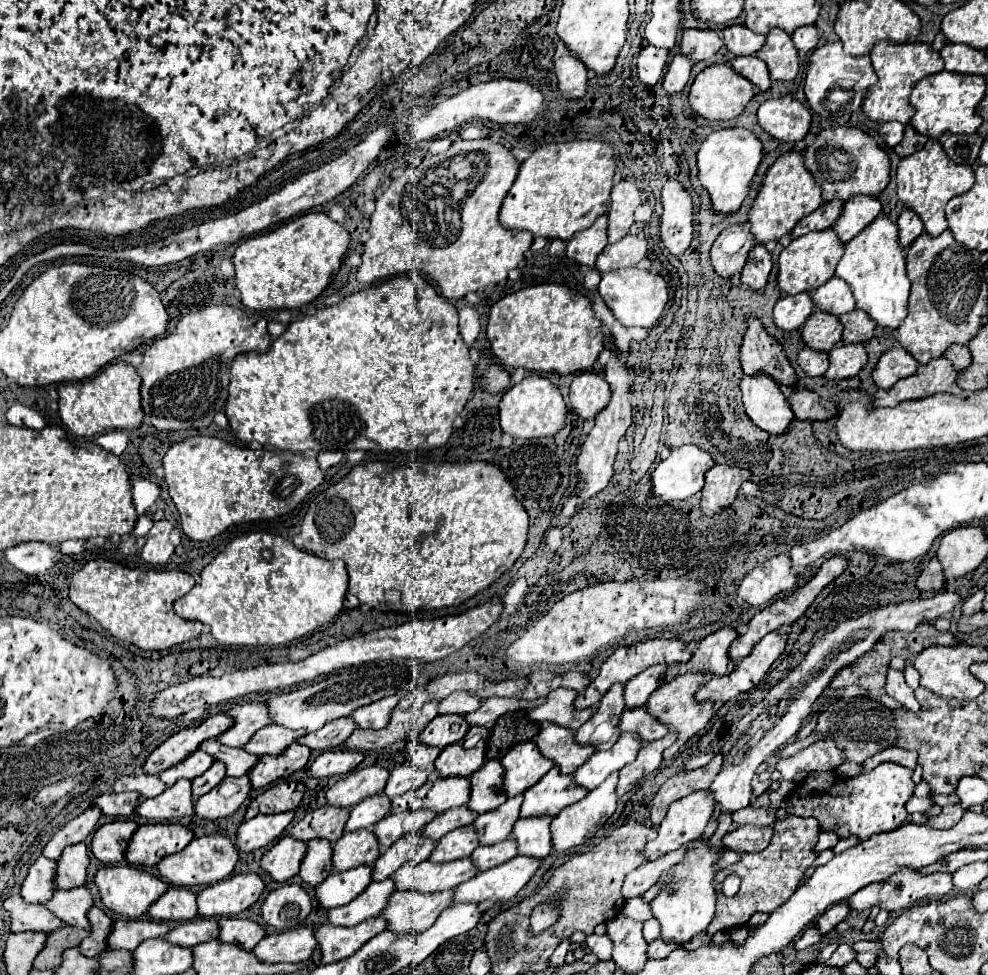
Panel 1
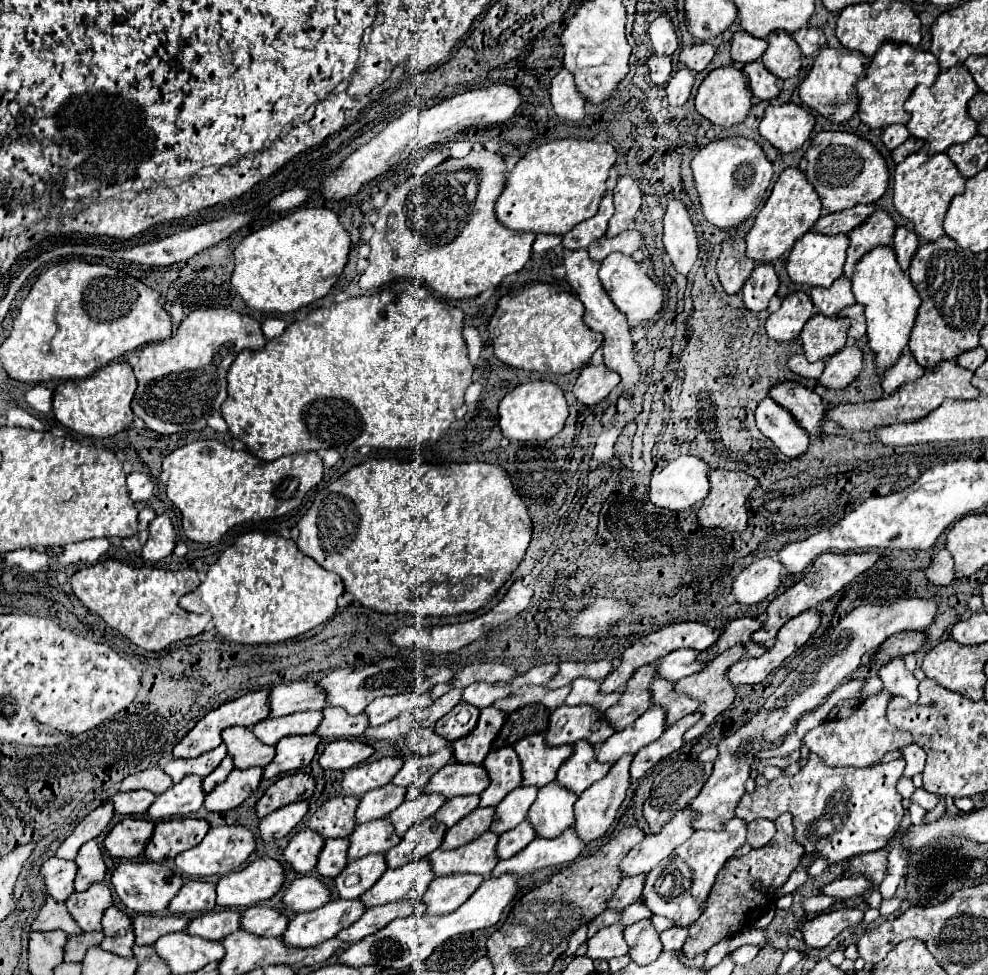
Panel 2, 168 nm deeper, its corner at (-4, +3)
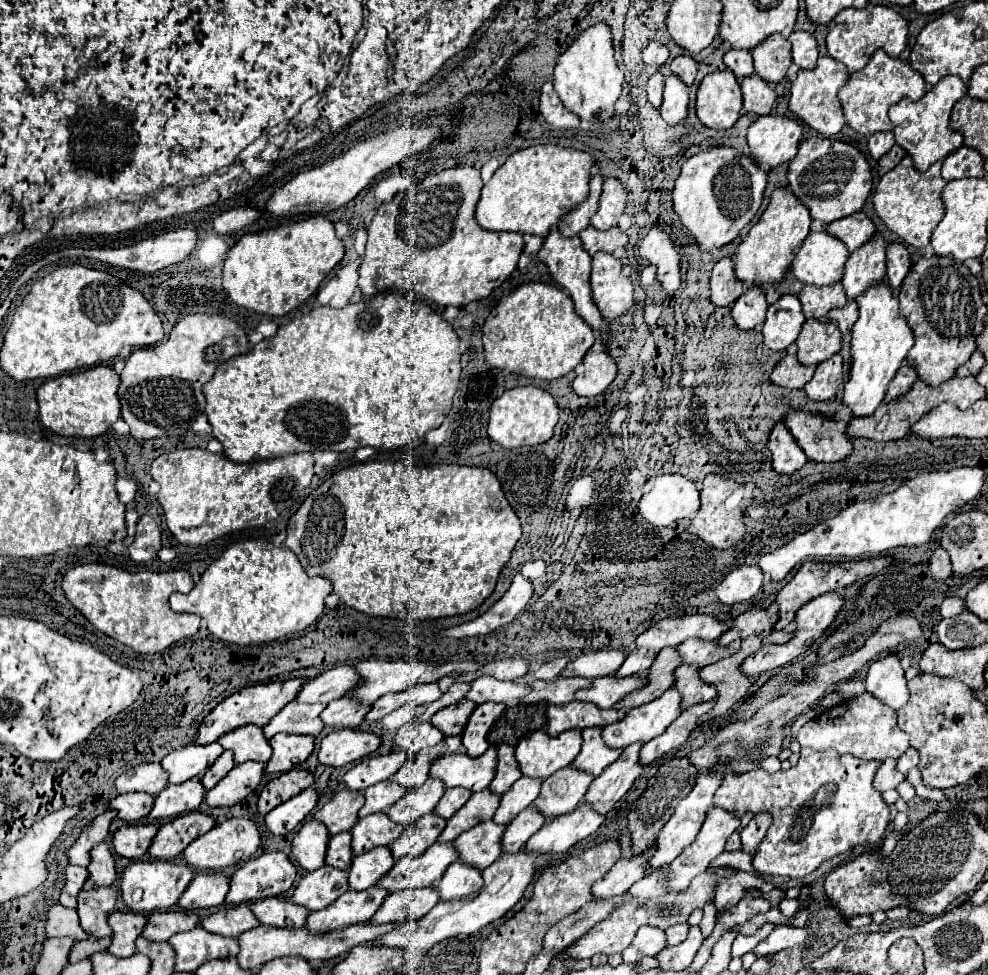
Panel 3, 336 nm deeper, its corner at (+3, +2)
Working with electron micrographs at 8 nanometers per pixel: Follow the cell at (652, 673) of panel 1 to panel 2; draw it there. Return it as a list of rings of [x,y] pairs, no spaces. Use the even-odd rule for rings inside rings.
[[[681,648],[659,660],[659,678],[677,682],[685,676],[691,676],[707,666],[707,662],[697,660],[699,652],[691,648]]]

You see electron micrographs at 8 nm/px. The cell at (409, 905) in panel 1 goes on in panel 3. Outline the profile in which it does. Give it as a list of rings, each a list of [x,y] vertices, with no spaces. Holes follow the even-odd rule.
[[[454,861],[442,875],[442,879],[436,883],[436,891],[440,895],[440,901],[454,901],[464,899],[470,895],[478,895],[482,889],[482,875],[474,867],[468,867],[464,863]]]

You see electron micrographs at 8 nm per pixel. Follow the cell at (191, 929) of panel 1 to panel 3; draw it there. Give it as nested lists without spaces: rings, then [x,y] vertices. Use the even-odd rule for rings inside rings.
[[[248,905],[228,907],[226,911],[212,913],[200,921],[202,929],[222,935],[222,937],[236,937],[256,925],[260,925],[260,923],[256,923],[256,917],[252,915]]]

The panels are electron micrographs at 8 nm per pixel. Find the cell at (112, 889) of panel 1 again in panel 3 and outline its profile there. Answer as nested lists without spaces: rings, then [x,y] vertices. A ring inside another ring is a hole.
[[[136,861],[136,863],[130,863],[122,873],[122,885],[120,885],[122,899],[128,905],[128,909],[136,911],[136,913],[152,913],[152,911],[170,909],[172,905],[176,905],[178,897],[184,893],[184,889],[192,881],[192,877],[194,877],[194,871],[184,863]]]

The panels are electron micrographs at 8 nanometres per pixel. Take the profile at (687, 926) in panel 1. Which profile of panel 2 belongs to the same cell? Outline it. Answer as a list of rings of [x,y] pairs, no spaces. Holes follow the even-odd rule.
[[[731,818],[723,822],[723,828],[717,832],[693,832],[693,836],[677,846],[669,858],[659,862],[647,878],[643,886],[641,900],[653,912],[673,920],[677,926],[691,926],[701,914],[701,902],[707,900],[717,872],[723,864],[733,856],[733,852],[745,842],[747,824],[739,818]]]

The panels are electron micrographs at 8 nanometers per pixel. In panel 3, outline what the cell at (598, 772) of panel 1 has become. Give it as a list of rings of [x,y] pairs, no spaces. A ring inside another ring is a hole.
[[[674,689],[664,691],[658,699],[640,705],[626,713],[626,717],[614,725],[602,729],[602,739],[608,747],[620,749],[630,743],[646,743],[662,735],[668,725],[680,715],[680,693]]]

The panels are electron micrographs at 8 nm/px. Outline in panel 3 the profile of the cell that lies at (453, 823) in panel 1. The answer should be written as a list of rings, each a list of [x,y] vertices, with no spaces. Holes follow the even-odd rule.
[[[446,789],[446,793],[444,793],[444,797],[440,799],[440,803],[436,805],[436,809],[434,809],[434,813],[436,815],[440,815],[442,819],[450,819],[468,799],[470,799],[470,791],[468,789]]]

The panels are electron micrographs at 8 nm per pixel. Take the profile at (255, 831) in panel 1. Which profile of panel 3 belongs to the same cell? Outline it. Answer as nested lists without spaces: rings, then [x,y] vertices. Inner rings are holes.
[[[312,787],[304,789],[300,795],[296,795],[290,801],[278,805],[276,809],[272,809],[264,817],[266,827],[274,835],[286,835],[286,833],[290,833],[314,809],[316,801],[318,801],[318,793]]]

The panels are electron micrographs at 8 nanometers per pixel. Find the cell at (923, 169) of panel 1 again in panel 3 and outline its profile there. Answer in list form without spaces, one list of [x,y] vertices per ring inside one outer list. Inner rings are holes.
[[[906,155],[902,159],[902,163],[896,165],[896,169],[888,171],[880,179],[880,183],[872,195],[876,213],[886,223],[886,227],[892,233],[896,233],[900,239],[904,239],[906,243],[910,243],[918,249],[924,249],[930,243],[930,235],[932,235],[934,227],[944,217],[944,203],[940,199],[940,193],[948,181],[940,175],[940,167],[942,167],[940,163],[934,163],[926,173],[920,173],[914,167],[912,157]]]

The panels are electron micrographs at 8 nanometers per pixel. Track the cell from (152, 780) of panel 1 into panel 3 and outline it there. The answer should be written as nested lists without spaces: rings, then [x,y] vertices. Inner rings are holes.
[[[158,763],[138,765],[138,767],[122,773],[116,779],[118,793],[144,791],[144,793],[150,793],[156,797],[166,785],[168,785],[168,773]]]

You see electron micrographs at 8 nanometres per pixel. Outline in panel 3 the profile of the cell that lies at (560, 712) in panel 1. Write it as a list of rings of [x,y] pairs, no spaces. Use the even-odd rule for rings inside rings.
[[[612,675],[598,677],[598,679],[592,679],[590,689],[578,689],[574,693],[574,699],[594,703],[602,709],[610,709],[616,701],[620,701],[624,695],[640,689],[642,685],[644,685],[644,677],[624,677],[624,679],[616,679]]]

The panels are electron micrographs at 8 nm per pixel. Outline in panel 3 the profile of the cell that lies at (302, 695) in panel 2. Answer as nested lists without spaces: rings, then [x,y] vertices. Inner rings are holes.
[[[338,665],[304,683],[296,695],[296,701],[326,705],[334,699],[340,699],[344,691],[350,691],[358,679],[360,677],[356,675],[354,665]]]

